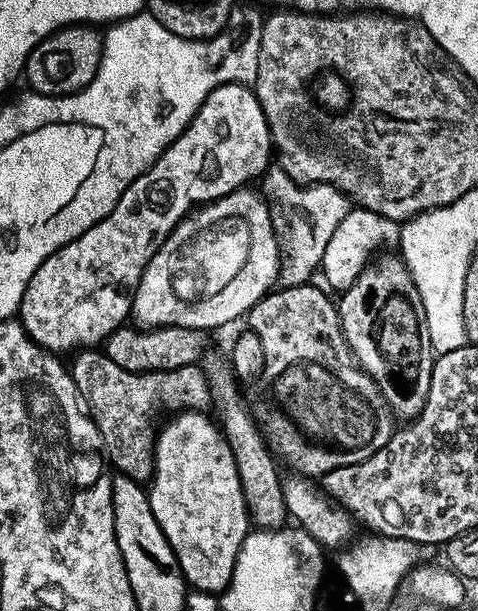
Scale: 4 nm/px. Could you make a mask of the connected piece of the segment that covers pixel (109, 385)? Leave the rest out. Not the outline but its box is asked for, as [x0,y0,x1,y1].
[69,348,211,484]

